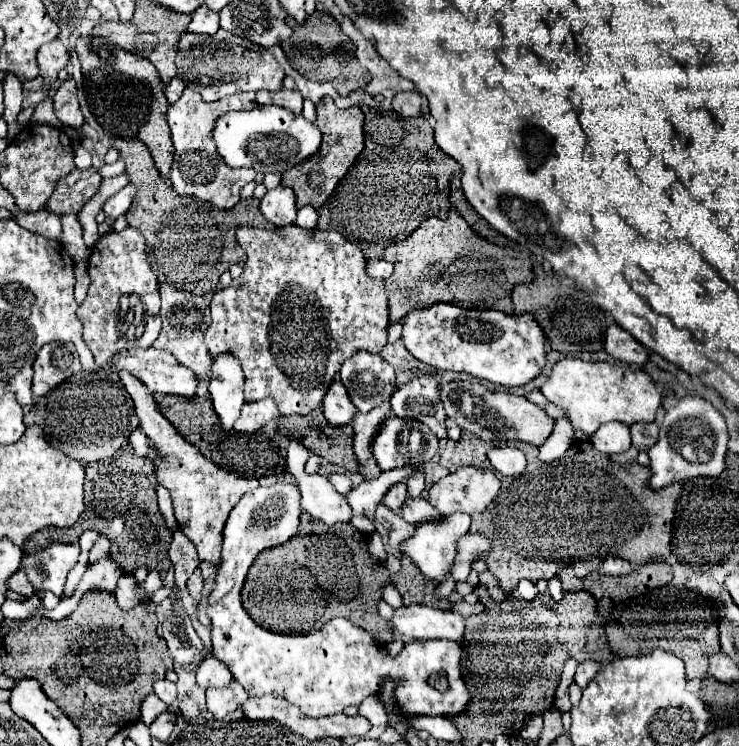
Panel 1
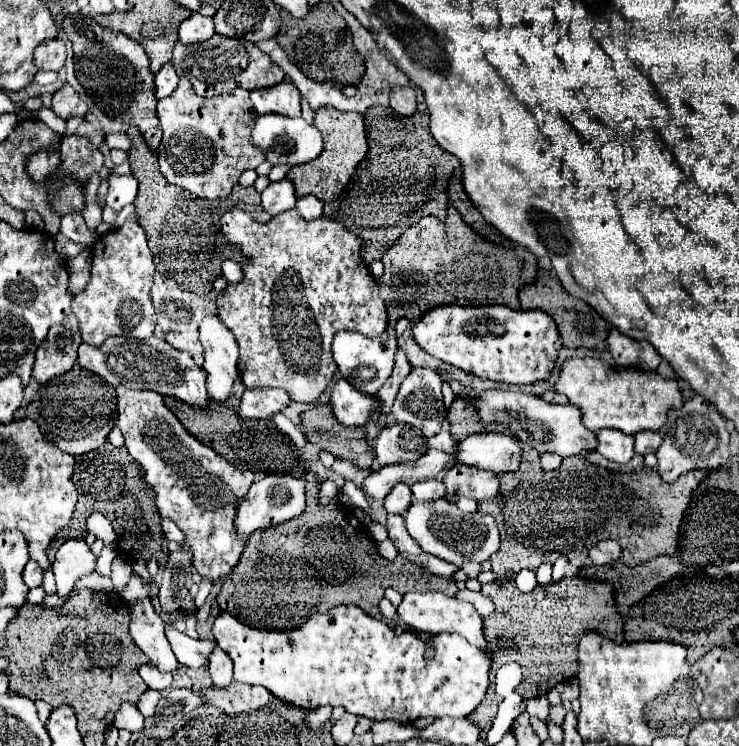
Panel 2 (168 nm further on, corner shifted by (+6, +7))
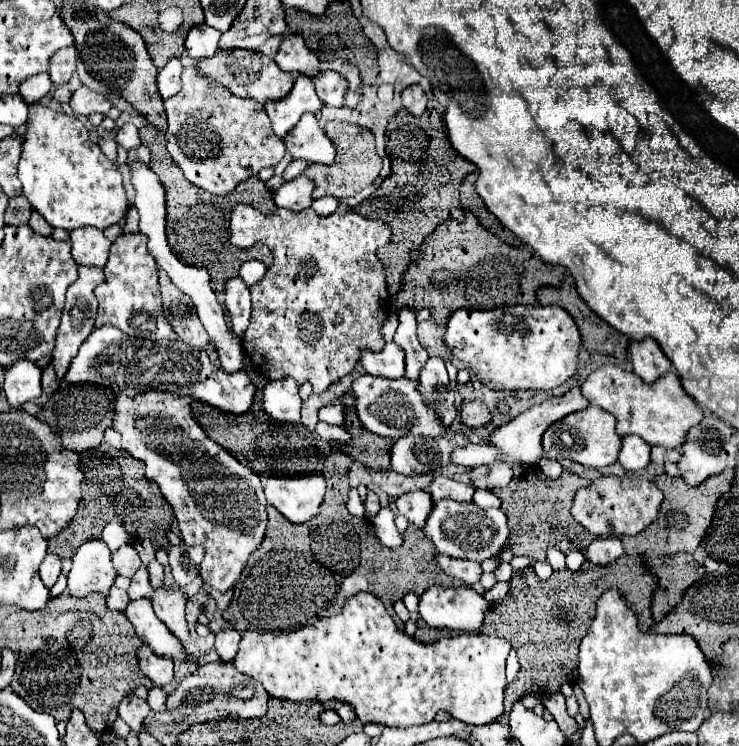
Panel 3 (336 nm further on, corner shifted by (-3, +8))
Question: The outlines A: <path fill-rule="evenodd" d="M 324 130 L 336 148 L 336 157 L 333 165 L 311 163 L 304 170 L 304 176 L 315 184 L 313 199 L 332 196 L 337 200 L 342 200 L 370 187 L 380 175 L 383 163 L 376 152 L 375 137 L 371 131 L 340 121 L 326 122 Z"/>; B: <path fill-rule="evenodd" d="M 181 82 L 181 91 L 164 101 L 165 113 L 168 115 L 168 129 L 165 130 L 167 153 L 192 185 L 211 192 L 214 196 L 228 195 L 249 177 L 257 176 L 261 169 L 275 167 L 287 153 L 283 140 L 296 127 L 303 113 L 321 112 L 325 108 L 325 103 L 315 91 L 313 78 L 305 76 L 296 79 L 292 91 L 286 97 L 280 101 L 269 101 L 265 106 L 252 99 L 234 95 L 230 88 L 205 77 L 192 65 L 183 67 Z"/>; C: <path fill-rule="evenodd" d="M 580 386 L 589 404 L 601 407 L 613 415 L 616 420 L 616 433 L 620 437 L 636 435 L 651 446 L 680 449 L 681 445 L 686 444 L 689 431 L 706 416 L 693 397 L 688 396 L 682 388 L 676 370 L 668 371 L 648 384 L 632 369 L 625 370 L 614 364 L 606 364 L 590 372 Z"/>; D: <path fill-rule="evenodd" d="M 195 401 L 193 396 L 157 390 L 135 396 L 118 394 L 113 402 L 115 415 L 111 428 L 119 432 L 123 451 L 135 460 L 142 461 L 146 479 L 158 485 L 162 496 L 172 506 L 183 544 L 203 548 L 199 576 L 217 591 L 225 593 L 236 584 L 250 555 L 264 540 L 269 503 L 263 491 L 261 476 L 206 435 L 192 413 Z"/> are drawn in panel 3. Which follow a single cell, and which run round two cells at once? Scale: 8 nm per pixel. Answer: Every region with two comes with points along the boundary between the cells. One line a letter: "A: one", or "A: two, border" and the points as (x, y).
A: one
B: two, border (264, 106), (263, 109), (270, 121), (271, 130), (283, 139)
C: one
D: one

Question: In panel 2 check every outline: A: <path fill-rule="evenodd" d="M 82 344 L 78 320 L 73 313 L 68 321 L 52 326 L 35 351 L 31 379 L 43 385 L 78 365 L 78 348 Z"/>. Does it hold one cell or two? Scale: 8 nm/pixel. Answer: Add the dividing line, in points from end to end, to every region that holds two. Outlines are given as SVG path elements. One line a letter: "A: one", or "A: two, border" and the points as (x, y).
A: one

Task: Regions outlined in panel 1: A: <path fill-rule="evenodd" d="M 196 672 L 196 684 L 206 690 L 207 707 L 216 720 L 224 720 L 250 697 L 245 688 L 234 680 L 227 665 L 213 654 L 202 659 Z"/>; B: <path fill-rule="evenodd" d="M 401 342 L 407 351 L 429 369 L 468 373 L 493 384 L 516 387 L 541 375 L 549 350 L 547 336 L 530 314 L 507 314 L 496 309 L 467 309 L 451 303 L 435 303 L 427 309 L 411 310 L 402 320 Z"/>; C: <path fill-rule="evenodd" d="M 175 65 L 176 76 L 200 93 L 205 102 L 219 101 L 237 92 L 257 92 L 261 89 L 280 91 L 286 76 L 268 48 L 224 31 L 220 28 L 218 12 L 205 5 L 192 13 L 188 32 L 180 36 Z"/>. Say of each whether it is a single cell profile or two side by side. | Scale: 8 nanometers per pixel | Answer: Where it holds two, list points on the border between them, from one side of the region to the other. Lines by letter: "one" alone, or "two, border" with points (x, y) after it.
A: two, border (234, 680), (225, 686), (209, 687), (206, 690)
B: one
C: two, border (220, 28), (212, 35), (188, 32)

